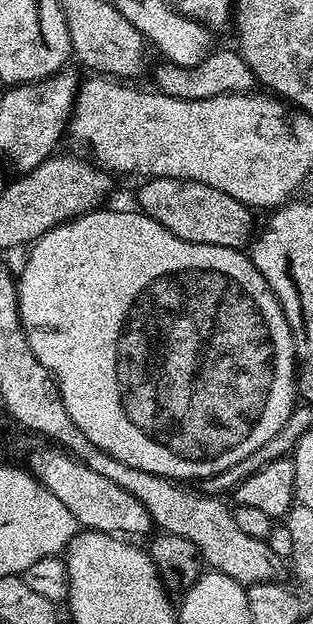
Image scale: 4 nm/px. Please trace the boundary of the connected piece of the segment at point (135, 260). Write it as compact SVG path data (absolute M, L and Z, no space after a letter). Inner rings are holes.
M136 208L104 209L89 210L70 222L62 222L43 234L37 242L31 243L27 251L28 263L24 271L18 274L16 284L16 309L20 311L20 323L28 346L55 378L66 404L66 412L70 412L70 420L74 420L74 424L78 424L78 428L82 428L82 432L94 445L102 448L102 452L114 456L114 460L130 464L130 468L161 474L163 478L173 480L203 480L212 474L222 473L224 469L245 460L252 452L257 452L272 436L277 435L297 405L296 349L290 324L270 284L266 284L262 272L258 272L243 249L218 244L194 244L176 238L169 230L162 228L158 220L141 214Z

